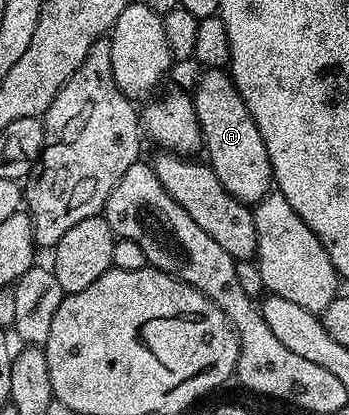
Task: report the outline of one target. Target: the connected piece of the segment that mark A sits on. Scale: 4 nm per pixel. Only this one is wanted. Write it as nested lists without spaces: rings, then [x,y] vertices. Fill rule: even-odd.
[[[207,69],[202,74],[193,90],[193,100],[202,146],[207,151],[206,162],[232,197],[246,205],[256,205],[273,191],[271,162],[261,129],[257,129],[257,121],[253,121],[245,101],[241,101],[241,93],[226,70]]]

